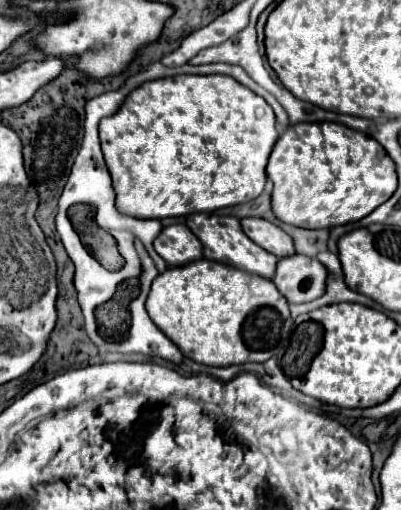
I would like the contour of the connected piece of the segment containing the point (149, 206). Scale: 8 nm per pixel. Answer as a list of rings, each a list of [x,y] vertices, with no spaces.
[[[211,74],[173,76],[141,84],[113,116],[99,122],[99,138],[113,178],[117,210],[137,218],[167,218],[213,212],[255,200],[265,188],[267,158],[279,134],[275,114],[261,96],[231,76]]]

